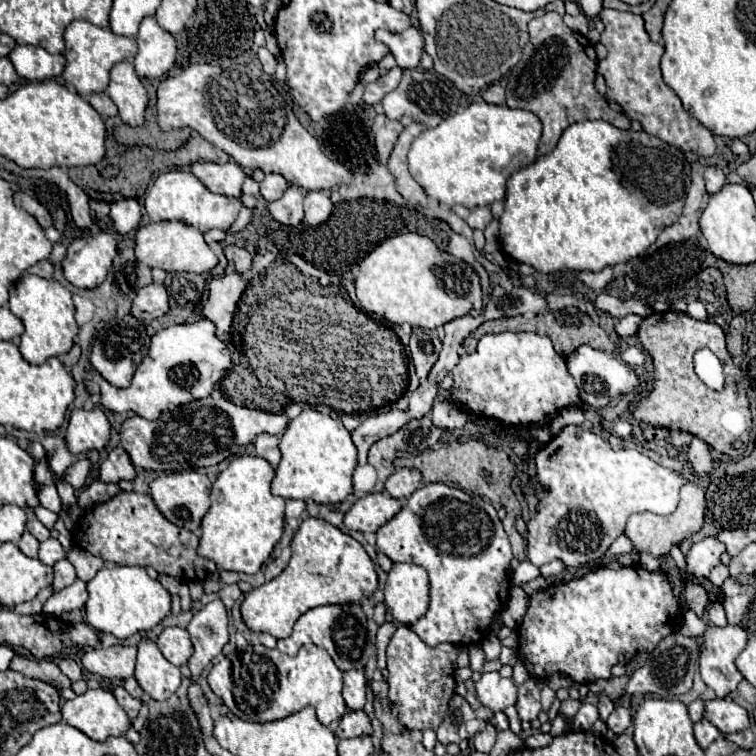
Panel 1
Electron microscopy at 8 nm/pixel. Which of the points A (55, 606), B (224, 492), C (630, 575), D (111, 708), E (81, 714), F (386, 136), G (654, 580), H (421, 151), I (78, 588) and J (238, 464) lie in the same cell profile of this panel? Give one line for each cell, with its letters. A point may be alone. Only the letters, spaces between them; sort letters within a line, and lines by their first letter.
A I
B J
C G
D E
F
H

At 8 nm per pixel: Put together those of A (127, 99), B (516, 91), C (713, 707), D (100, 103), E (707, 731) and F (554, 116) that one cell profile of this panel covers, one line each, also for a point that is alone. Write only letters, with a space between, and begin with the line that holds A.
A
B F
C
D
E

